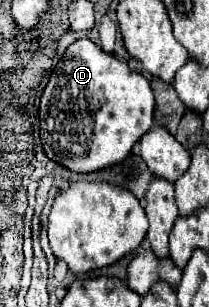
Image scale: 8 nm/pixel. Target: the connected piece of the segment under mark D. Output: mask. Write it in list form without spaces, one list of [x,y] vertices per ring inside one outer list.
[[[77,39],[67,47],[41,95],[39,119],[43,149],[51,161],[77,173],[111,167],[121,163],[131,147],[151,129],[153,105],[153,91],[147,77],[133,71],[127,61],[105,53],[91,39]]]

